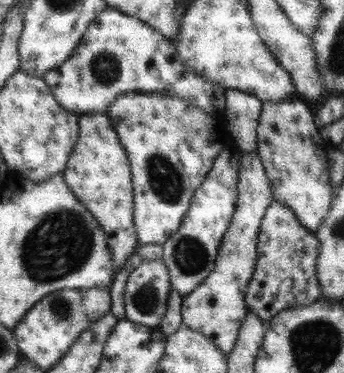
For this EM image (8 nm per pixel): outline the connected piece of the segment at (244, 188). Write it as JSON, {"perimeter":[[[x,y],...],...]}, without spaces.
{"perimeter":[[[256,151],[241,152],[238,178],[237,205],[227,232],[224,232],[213,272],[193,292],[183,296],[181,305],[182,324],[201,332],[227,355],[236,345],[239,330],[248,313],[245,294],[256,267],[260,223],[274,198],[265,168]]]}

